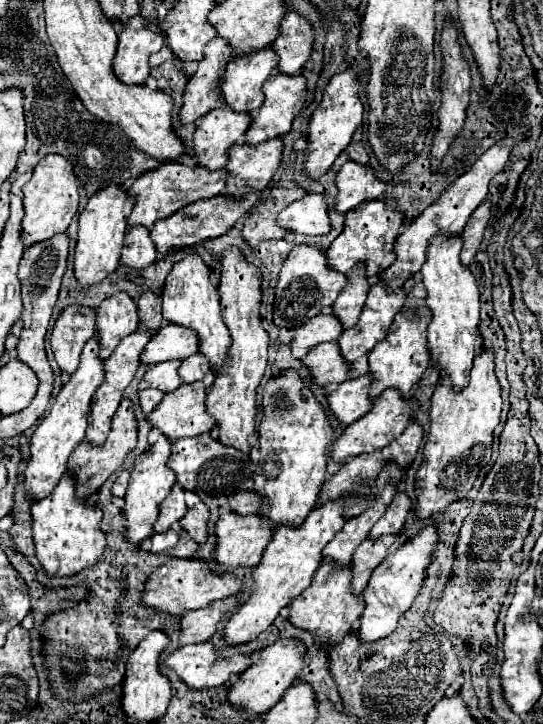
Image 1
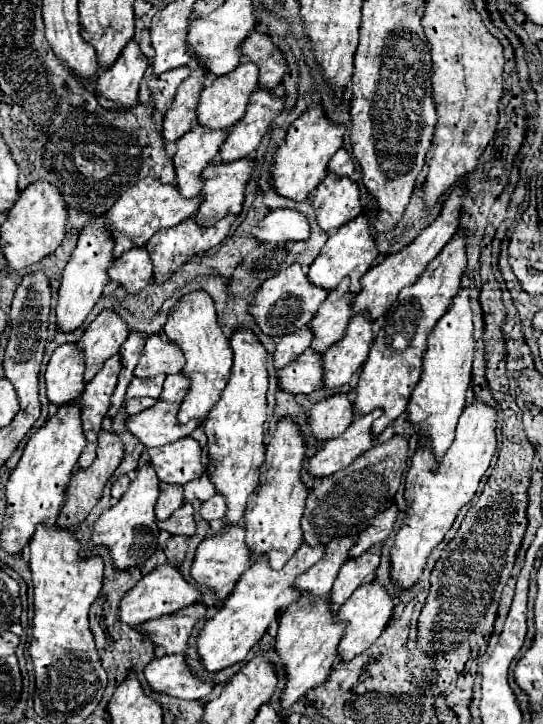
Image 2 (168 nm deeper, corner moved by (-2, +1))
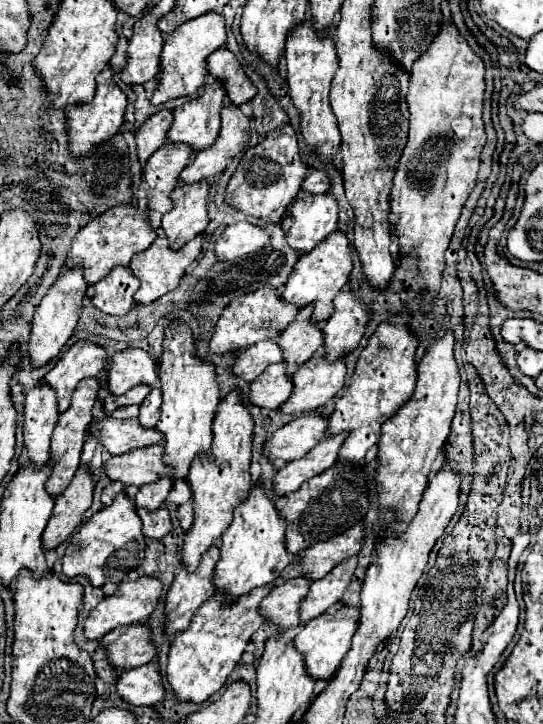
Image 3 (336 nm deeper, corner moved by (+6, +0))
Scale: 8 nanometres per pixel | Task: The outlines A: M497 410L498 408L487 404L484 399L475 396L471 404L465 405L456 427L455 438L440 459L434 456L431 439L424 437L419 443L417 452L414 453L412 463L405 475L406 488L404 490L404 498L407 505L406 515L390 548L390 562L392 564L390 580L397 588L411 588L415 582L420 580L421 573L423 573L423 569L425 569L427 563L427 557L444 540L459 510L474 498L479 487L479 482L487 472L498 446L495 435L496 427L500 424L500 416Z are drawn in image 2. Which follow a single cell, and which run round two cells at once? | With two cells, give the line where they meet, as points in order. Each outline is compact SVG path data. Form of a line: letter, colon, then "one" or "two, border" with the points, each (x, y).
A: one

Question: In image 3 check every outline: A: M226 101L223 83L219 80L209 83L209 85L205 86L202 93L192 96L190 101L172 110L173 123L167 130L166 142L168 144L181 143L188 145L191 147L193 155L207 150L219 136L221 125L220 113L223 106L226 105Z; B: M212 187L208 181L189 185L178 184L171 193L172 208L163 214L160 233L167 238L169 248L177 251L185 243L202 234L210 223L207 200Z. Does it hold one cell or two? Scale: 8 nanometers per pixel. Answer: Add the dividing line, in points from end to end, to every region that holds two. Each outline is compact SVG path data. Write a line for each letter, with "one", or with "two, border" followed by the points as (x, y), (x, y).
A: one
B: one

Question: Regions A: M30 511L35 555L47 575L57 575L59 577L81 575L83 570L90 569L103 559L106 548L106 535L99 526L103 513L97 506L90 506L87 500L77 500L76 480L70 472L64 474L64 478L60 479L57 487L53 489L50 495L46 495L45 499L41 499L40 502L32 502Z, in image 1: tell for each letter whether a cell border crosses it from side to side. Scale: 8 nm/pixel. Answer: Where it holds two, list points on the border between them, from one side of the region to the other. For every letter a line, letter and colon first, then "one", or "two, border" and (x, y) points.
A: one

